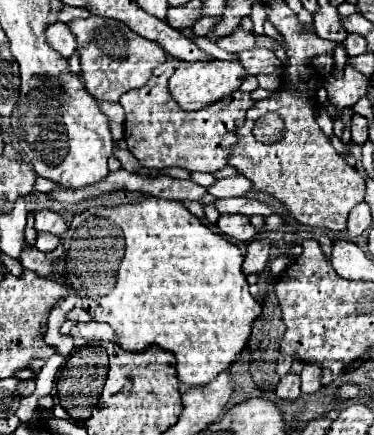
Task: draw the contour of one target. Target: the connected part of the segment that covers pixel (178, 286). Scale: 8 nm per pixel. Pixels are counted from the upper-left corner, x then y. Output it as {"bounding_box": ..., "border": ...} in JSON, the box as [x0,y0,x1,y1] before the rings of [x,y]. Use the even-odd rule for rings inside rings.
{"bounding_box":[62,196,262,386],"border":[[[142,196],[124,206],[100,206],[72,218],[62,240],[70,280],[84,300],[84,308],[98,322],[108,322],[124,350],[144,350],[152,344],[168,348],[178,360],[178,378],[188,386],[202,386],[240,360],[252,322],[262,306],[250,296],[242,272],[240,248],[214,234],[180,200]]]}

